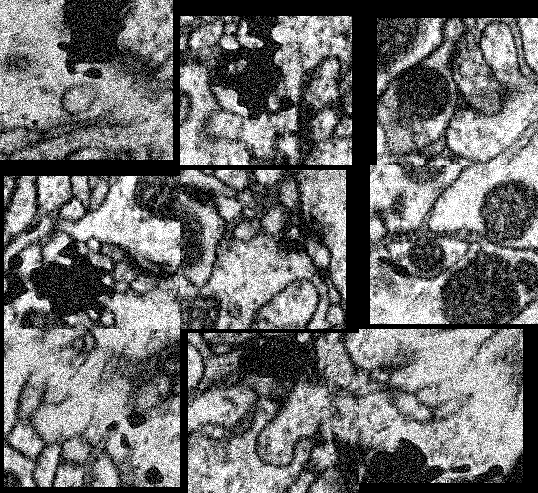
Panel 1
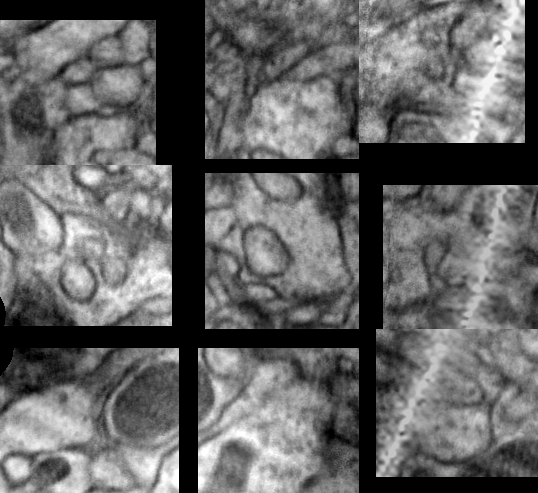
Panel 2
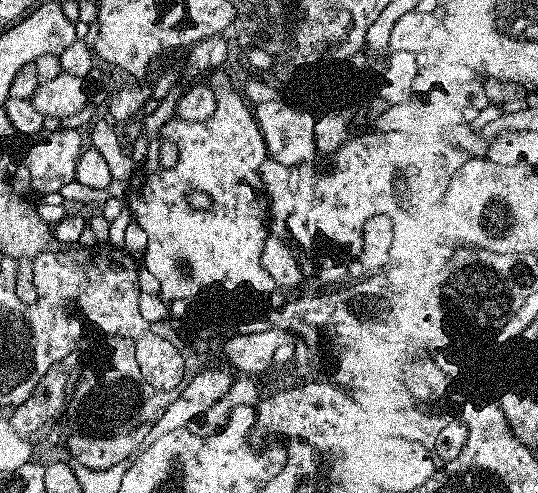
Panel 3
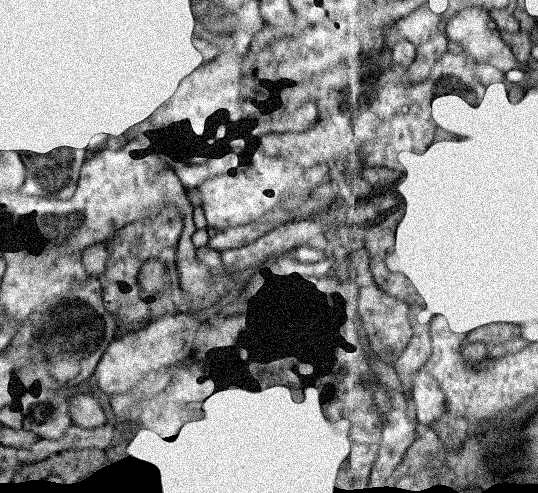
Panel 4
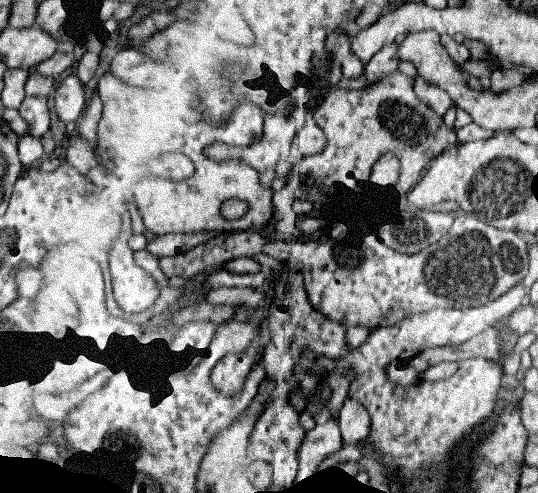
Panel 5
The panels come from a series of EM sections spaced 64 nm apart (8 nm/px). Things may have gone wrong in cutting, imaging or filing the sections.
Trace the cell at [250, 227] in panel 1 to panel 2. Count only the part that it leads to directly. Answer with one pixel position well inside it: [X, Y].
[116, 204]

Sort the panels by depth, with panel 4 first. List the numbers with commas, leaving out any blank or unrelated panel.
4, 5, 1, 3, 2

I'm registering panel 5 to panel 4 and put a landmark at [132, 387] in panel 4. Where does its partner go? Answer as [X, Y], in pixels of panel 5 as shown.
[59, 386]

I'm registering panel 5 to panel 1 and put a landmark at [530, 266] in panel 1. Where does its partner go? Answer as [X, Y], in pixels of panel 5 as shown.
[510, 247]

